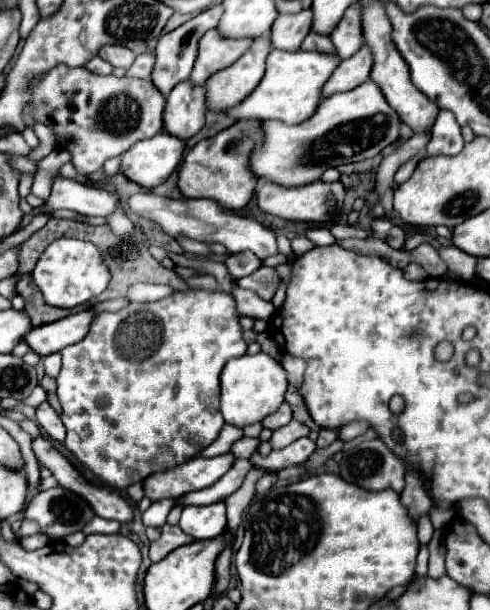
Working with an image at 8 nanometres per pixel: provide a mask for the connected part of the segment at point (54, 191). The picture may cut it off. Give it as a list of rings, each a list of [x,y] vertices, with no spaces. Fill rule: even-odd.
[[[55,176],[53,180],[53,188],[51,188],[51,196],[47,198],[43,208],[35,208],[37,212],[47,210],[47,212],[55,212],[61,208],[79,212],[83,216],[107,216],[115,210],[115,206],[119,204],[119,198],[105,192],[105,190],[97,190],[97,188],[89,188],[81,182],[69,180],[65,176]]]

